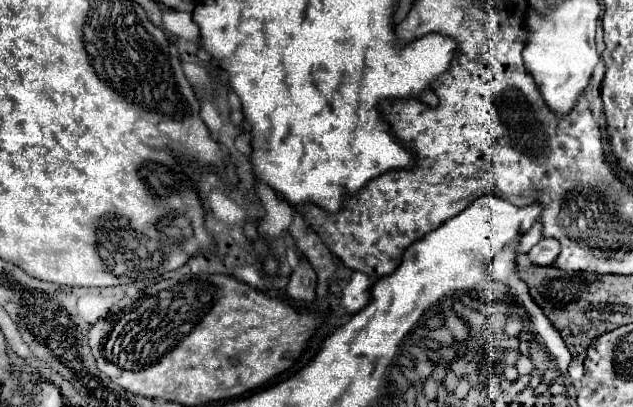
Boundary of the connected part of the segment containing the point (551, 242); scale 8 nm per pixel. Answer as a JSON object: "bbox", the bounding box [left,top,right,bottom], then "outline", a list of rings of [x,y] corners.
{"bbox":[529,238,561,266],"outline":[[[541,238],[541,242],[531,248],[529,262],[539,264],[539,266],[551,266],[553,260],[559,256],[559,250],[561,246],[555,238]]]}

